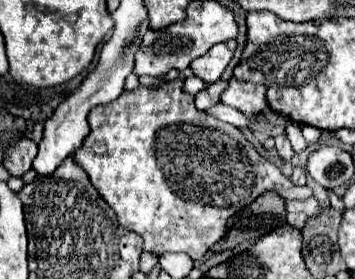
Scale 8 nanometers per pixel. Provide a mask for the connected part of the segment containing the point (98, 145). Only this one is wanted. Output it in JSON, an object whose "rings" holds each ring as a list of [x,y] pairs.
{"rings":[[[171,79],[171,81],[165,81],[165,83],[157,85],[157,87],[143,87],[143,85],[139,85],[133,91],[123,91],[119,95],[119,99],[115,99],[111,103],[105,103],[105,105],[99,105],[99,107],[93,107],[91,115],[89,115],[89,125],[91,125],[91,133],[83,141],[83,147],[79,147],[79,151],[75,151],[75,155],[73,155],[75,161],[87,171],[91,183],[97,187],[101,197],[115,209],[115,213],[119,217],[119,223],[125,229],[139,233],[145,239],[143,249],[149,251],[149,253],[155,253],[155,255],[163,255],[163,253],[169,253],[169,251],[183,251],[191,259],[199,261],[219,239],[223,239],[225,229],[227,229],[227,219],[231,215],[235,215],[237,211],[241,211],[243,207],[247,207],[251,201],[255,201],[261,193],[265,193],[269,189],[277,191],[287,201],[313,197],[313,189],[311,187],[307,187],[307,185],[299,187],[299,185],[291,183],[291,179],[287,179],[269,159],[261,157],[257,153],[257,149],[253,147],[253,143],[243,135],[243,131],[239,131],[237,127],[233,127],[229,123],[223,123],[223,121],[215,119],[213,115],[207,115],[205,111],[199,111],[195,107],[195,97],[183,91],[183,79]]]}

